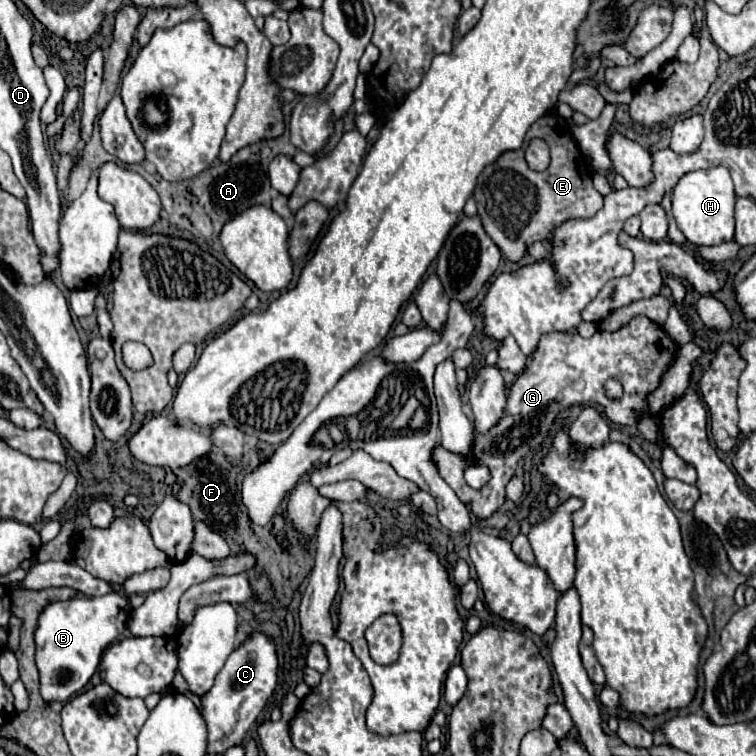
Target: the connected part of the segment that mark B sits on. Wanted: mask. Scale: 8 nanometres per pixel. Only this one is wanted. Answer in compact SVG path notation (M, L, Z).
M117 593L101 597L73 597L49 605L39 617L39 629L35 631L37 667L39 667L39 691L45 703L69 701L75 697L93 677L101 653L107 645L121 637L129 619L129 601Z

